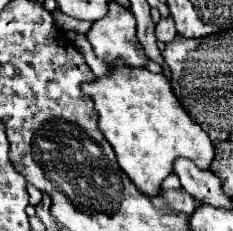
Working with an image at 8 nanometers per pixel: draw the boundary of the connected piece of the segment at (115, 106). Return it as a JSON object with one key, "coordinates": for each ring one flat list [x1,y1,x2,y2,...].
{"coordinates":[[121,64,111,68,109,76,83,84,83,92,95,102,99,130,113,146,119,166,143,194,161,194,161,182,173,174,177,158,193,160,199,170,211,168,215,148,207,132,189,118,163,74,151,74,147,68,127,68]]}

